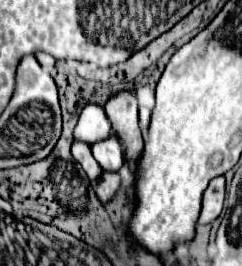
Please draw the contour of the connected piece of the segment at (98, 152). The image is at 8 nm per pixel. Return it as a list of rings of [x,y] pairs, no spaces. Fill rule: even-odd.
[[[110,134],[108,140],[96,142],[92,146],[92,154],[98,160],[98,164],[102,166],[102,170],[106,170],[106,172],[118,172],[122,168],[122,164],[124,164],[122,144],[114,134]]]

